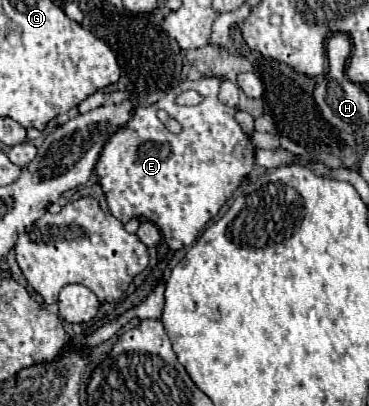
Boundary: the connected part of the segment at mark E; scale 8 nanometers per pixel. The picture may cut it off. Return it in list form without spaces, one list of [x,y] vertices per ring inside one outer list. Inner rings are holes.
[[[217,77],[185,81],[161,101],[137,107],[127,127],[107,141],[95,165],[111,213],[121,223],[133,217],[153,221],[171,249],[183,249],[195,243],[205,223],[219,213],[255,163],[255,147],[233,119],[237,109],[223,105],[217,97],[219,85],[221,79]],[[187,89],[199,91],[203,101],[195,107],[177,105],[175,99]],[[159,109],[165,109],[181,123],[181,133],[167,131],[157,119]]]

